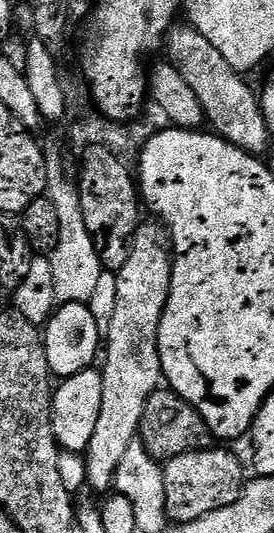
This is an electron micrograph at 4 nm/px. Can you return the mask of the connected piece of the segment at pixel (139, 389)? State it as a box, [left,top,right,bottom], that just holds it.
[84,223,172,493]

